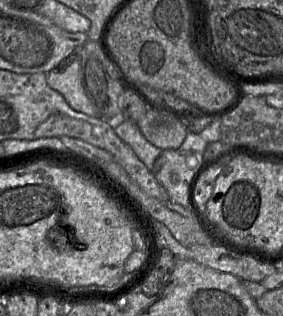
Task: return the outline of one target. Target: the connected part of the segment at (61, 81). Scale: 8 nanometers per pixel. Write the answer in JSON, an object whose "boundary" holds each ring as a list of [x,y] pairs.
{"boundary":[[[73,57],[62,67],[48,72],[47,84],[58,91],[75,111],[99,118],[99,112],[84,92],[79,58]]]}

